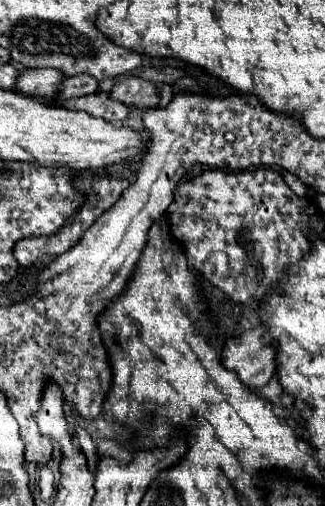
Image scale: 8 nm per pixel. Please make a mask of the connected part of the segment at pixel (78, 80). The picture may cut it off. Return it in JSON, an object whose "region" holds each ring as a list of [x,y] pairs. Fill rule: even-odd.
{"region":[[[76,75],[72,79],[64,79],[60,101],[70,99],[70,97],[82,97],[82,95],[88,95],[88,93],[94,93],[94,91],[98,91],[96,79],[92,79],[90,75]]]}

